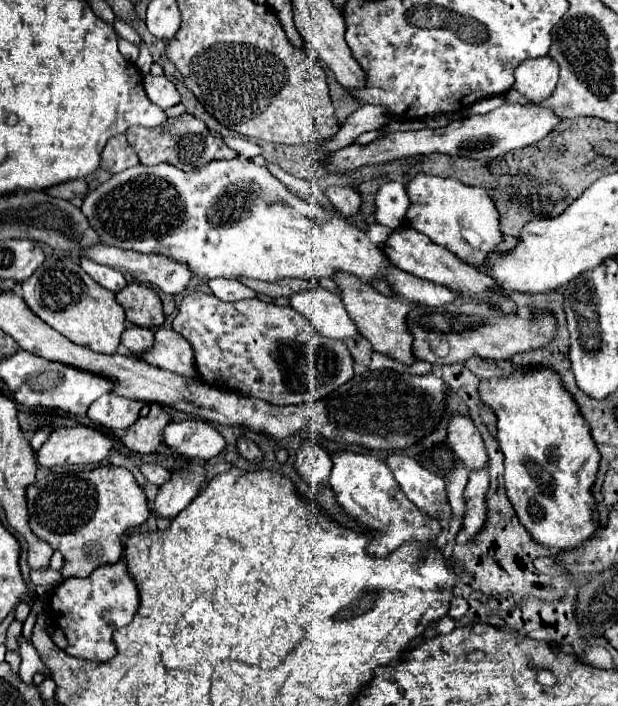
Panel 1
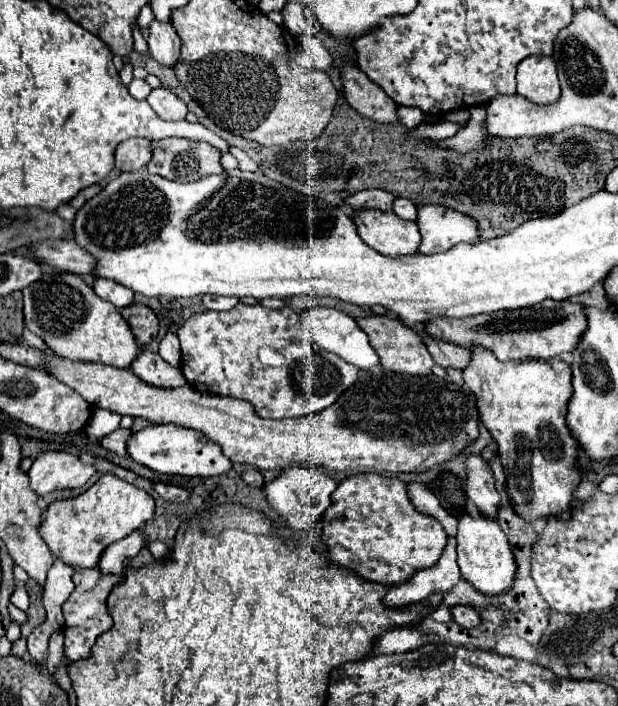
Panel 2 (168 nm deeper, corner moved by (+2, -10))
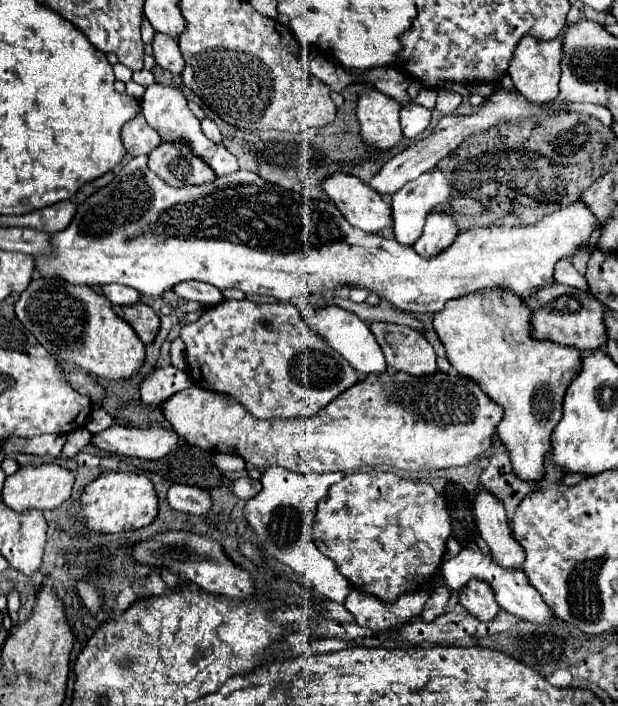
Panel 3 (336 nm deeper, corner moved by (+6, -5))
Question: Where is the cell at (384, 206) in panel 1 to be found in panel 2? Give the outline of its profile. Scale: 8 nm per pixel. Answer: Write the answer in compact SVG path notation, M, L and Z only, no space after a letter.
M397 198L393 204L393 212L403 220L415 220L417 218L417 206L409 198Z

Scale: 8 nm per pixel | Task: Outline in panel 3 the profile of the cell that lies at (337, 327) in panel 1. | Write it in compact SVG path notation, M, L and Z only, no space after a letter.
M327 305L323 309L317 309L313 317L305 319L309 329L315 331L321 339L327 341L329 347L333 347L339 355L343 355L359 373L381 373L387 369L387 363L385 363L385 357L383 357L383 351L381 347L377 345L369 325L365 321L361 321L355 313L351 311L345 311L337 305Z

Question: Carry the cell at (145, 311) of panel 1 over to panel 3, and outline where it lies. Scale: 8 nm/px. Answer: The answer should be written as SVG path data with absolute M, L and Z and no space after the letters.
M135 303L135 305L123 305L123 307L113 307L115 313L125 319L135 333L139 335L139 339L149 345L153 343L157 331L159 331L159 317L155 315L155 311L145 305L145 303Z

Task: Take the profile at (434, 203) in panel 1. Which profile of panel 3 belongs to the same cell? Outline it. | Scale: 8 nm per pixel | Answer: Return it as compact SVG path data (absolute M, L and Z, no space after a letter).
M431 211L425 221L427 223L423 227L423 235L417 239L413 249L421 257L433 257L441 249L445 249L445 247L449 247L453 243L453 237L457 237L459 229L457 229L455 219L449 213Z

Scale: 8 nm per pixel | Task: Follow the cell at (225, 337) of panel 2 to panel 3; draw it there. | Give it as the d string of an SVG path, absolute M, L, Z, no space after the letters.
M249 299L223 301L221 305L205 309L195 323L185 325L179 337L185 343L187 373L193 385L235 397L253 417L259 419L313 417L339 393L359 381L355 369L305 325L293 303L257 305Z

